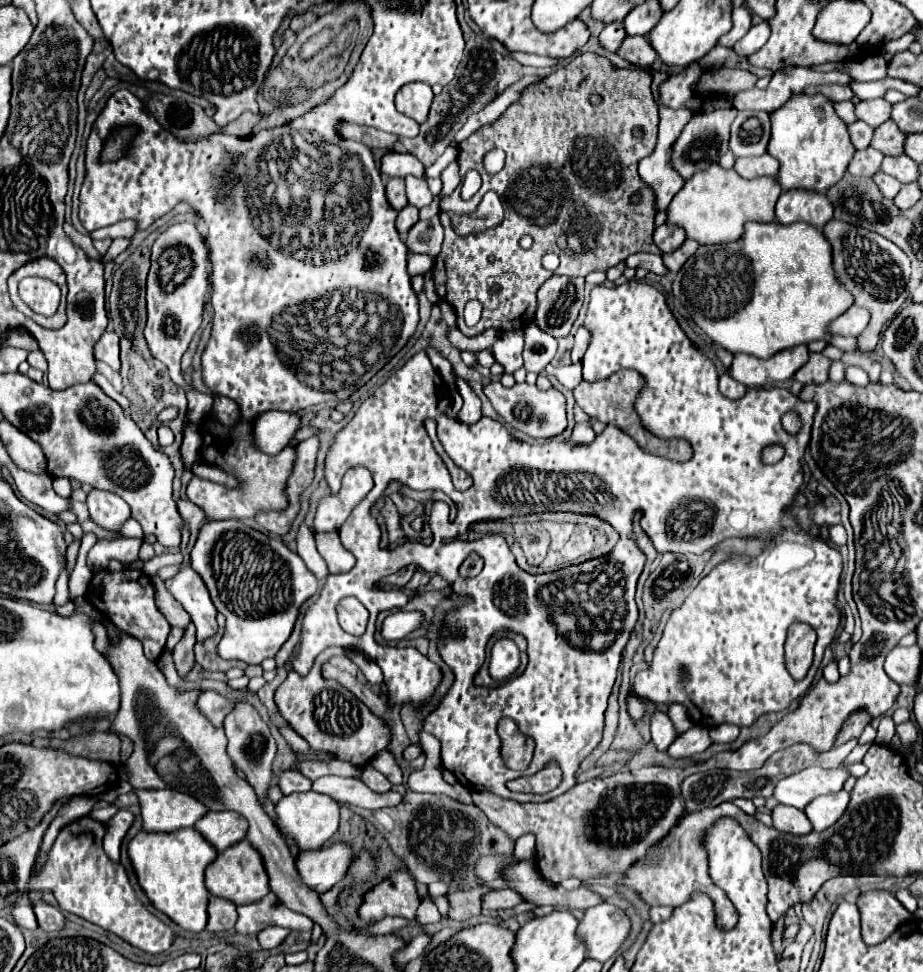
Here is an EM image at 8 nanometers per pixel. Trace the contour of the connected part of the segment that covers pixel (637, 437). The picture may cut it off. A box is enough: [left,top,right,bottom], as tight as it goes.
[573,370,693,462]

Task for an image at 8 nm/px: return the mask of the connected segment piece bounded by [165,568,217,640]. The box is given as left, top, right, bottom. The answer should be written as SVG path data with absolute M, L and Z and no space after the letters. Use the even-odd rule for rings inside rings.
M185 568L179 574L175 574L173 578L165 580L165 588L191 614L193 624L197 626L197 640L205 640L215 634L217 610L209 598L203 578L193 568Z

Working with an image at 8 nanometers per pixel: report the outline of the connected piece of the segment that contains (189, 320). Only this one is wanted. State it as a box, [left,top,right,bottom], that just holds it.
[145,222,214,424]

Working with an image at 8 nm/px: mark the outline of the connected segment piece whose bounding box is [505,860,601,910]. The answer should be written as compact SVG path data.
M525 860L525 862L519 862L517 866L509 868L505 872L505 880L527 902L537 904L537 906L551 904L555 908L567 908L567 910L573 910L573 908L587 910L601 902L601 898L597 894L589 892L585 886L569 892L563 886L543 880L543 876L539 874L539 870L535 866L535 860Z

